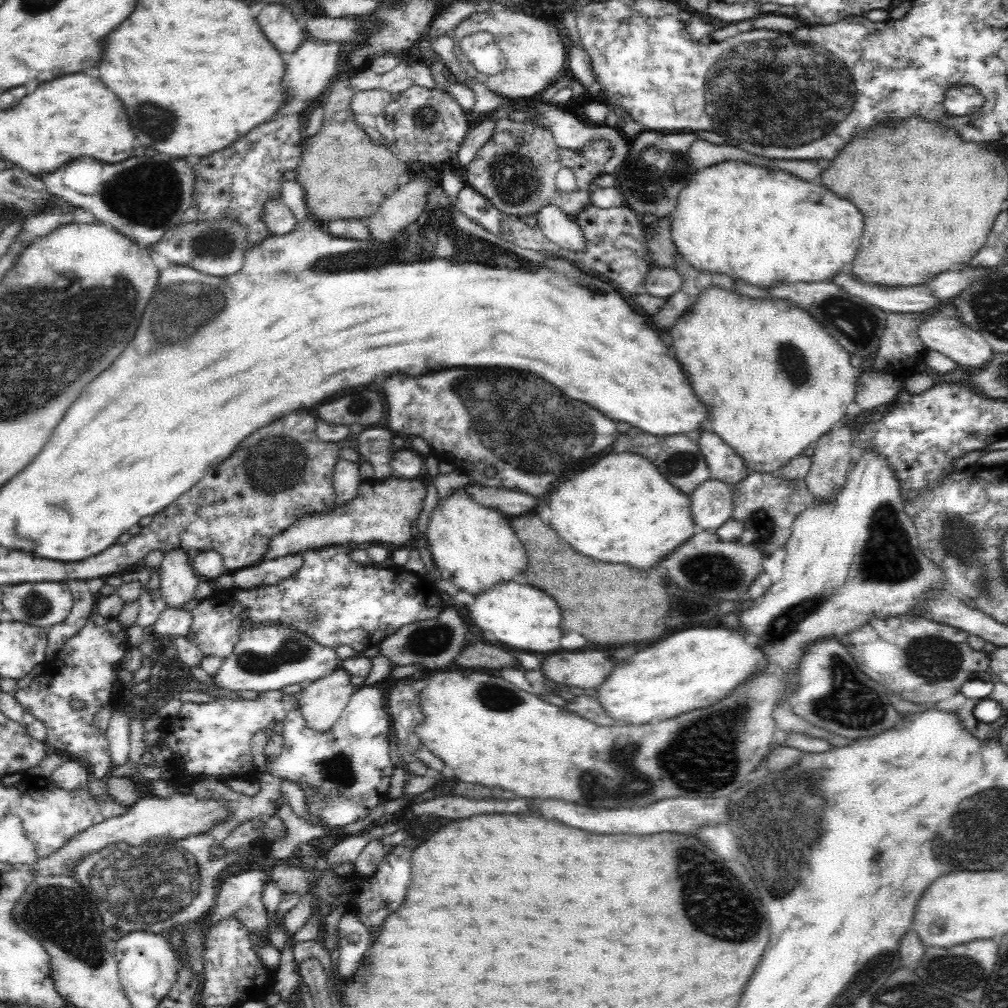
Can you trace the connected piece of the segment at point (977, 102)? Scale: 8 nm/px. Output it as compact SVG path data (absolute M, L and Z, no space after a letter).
M950 86L944 93L943 106L948 114L963 117L978 112L984 106L985 96L974 86Z

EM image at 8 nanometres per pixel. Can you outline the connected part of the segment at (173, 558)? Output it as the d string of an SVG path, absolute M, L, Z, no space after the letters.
M174 549L164 555L160 569L160 595L168 609L184 608L194 599L200 577L198 577L191 563L188 562L186 551Z

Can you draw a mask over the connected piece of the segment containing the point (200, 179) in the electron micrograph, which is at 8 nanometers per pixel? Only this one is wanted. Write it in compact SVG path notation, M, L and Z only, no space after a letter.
M293 113L276 117L272 122L260 124L250 134L242 135L238 142L232 142L200 160L194 160L194 156L186 158L193 166L196 183L194 185L193 205L198 206L199 221L222 216L235 216L249 230L250 248L258 244L260 240L268 238L268 229L262 218L262 206L266 198L278 198L280 184L282 184L283 172L296 168L302 144L303 131L300 131L300 115Z

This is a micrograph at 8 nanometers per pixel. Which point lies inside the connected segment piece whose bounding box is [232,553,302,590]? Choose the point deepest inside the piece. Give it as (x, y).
(271, 572)

